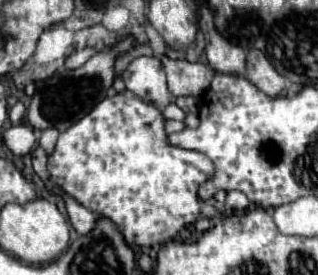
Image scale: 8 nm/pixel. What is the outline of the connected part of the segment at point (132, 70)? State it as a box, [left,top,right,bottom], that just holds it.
[123,56,175,108]

